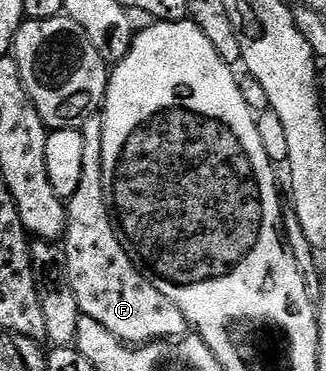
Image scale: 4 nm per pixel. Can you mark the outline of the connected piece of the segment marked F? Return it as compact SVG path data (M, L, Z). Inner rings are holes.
M90 117L84 120L80 132L83 137L83 177L79 180L79 189L75 189L75 193L67 201L63 236L63 274L69 288L75 293L77 308L88 322L90 319L93 325L107 329L107 333L111 333L126 345L176 341L190 330L189 323L175 304L167 301L167 297L163 297L163 293L159 293L159 289L155 289L155 285L151 285L151 281L145 278L144 271L126 251L109 215L109 206L103 193L103 129L100 118Z

